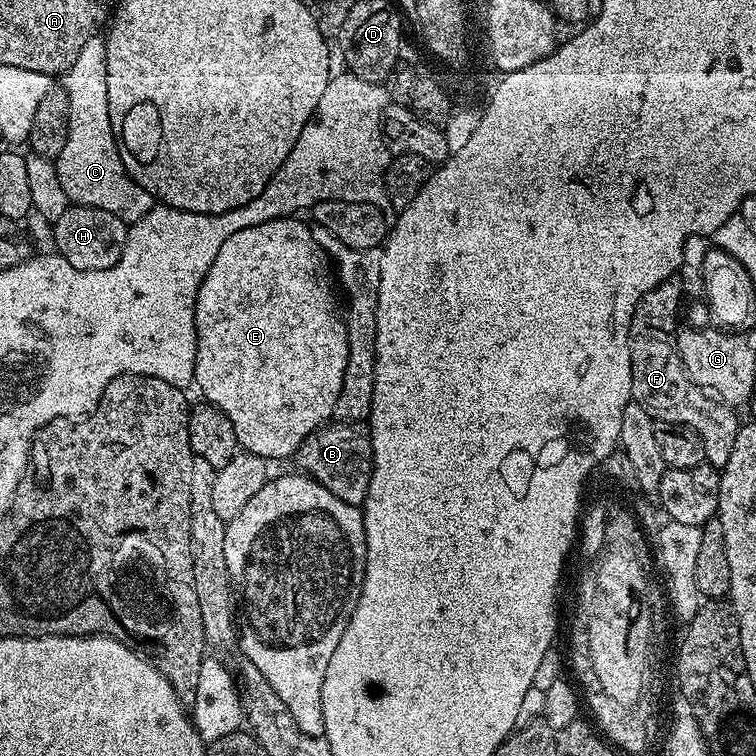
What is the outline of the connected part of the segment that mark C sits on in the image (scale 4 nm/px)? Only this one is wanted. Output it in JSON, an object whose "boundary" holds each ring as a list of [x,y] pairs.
{"boundary":[[[103,35],[92,36],[90,42],[82,46],[82,54],[78,54],[78,62],[74,62],[74,66],[70,66],[70,70],[63,73],[62,87],[70,98],[70,126],[66,146],[62,146],[62,154],[56,157],[54,163],[58,170],[58,178],[62,182],[62,190],[68,195],[73,205],[106,210],[122,218],[125,224],[131,226],[137,224],[154,207],[154,201],[146,189],[134,183],[132,175],[122,162],[116,145],[116,135],[110,122],[110,106],[106,98],[106,46],[104,41]]]}

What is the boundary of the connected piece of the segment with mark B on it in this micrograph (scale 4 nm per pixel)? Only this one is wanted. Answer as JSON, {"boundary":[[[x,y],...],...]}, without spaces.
{"boundary":[[[329,422],[316,428],[296,451],[295,467],[325,486],[335,497],[361,507],[369,490],[372,473],[372,442],[367,429],[352,422]]]}

